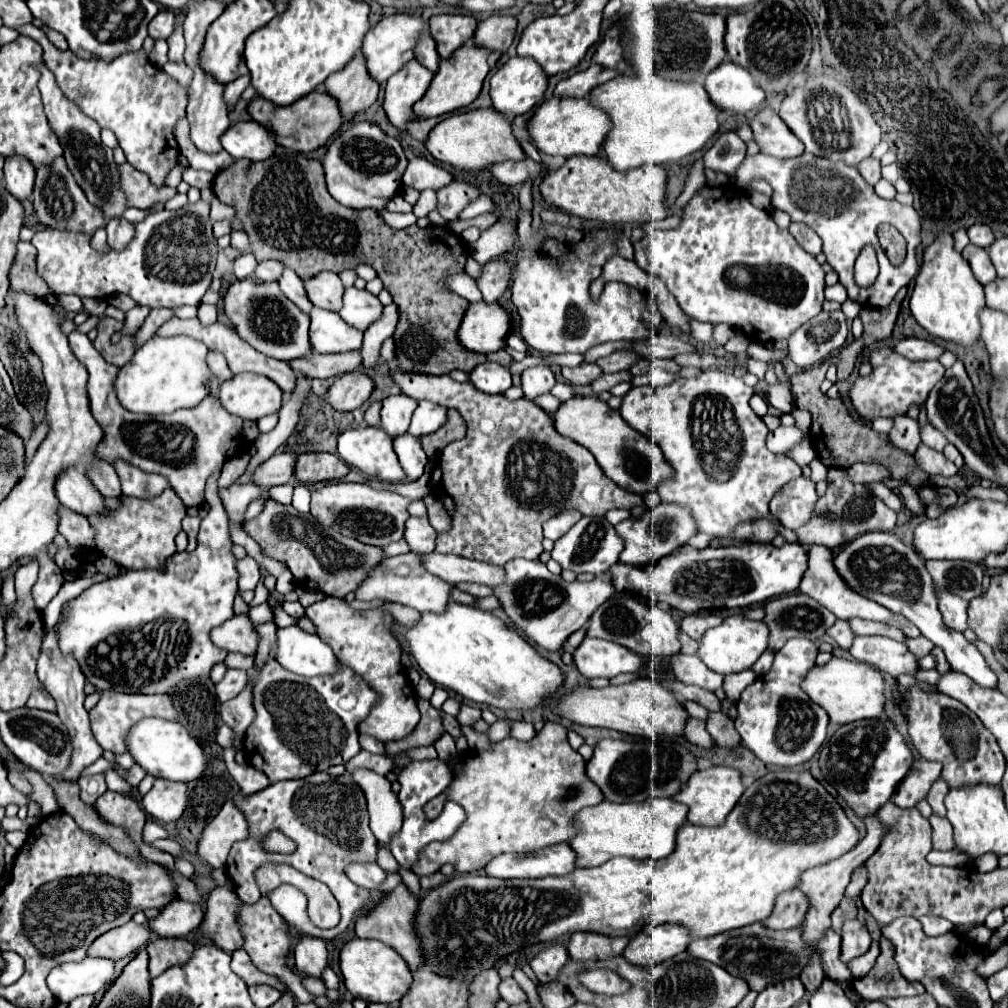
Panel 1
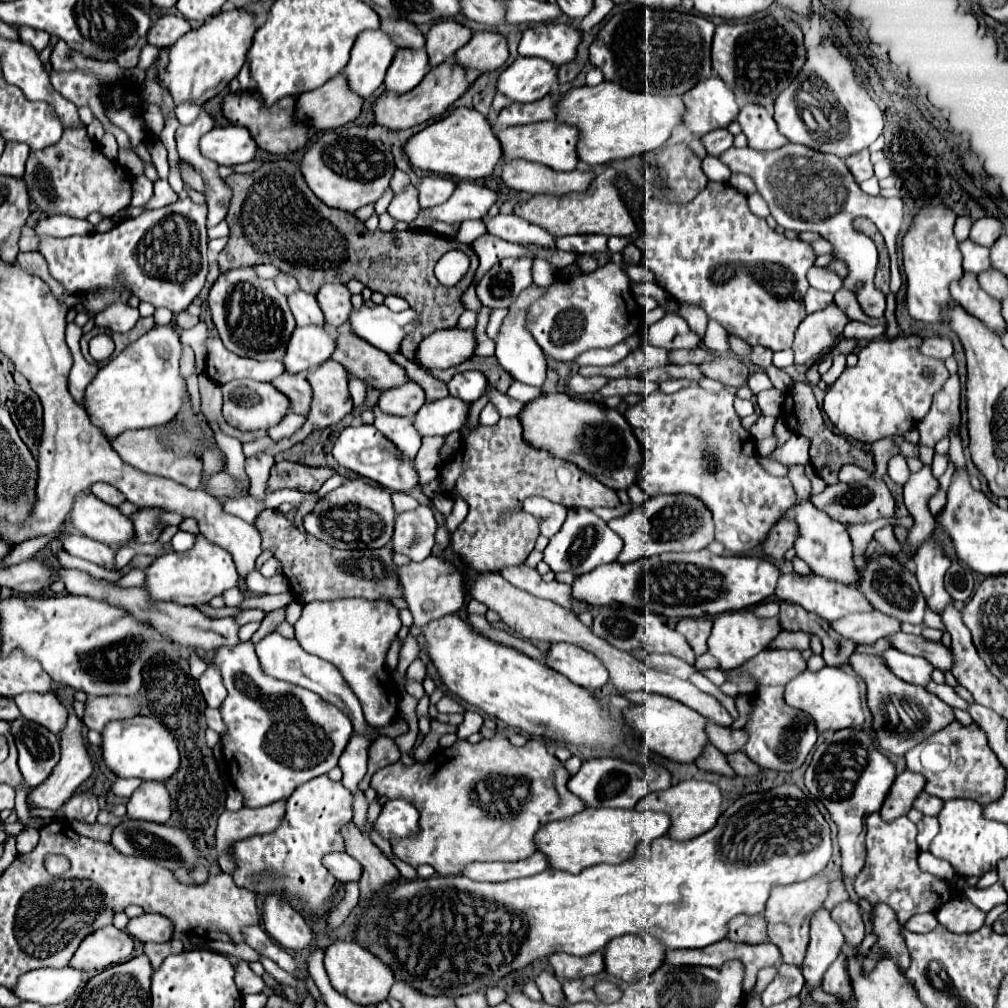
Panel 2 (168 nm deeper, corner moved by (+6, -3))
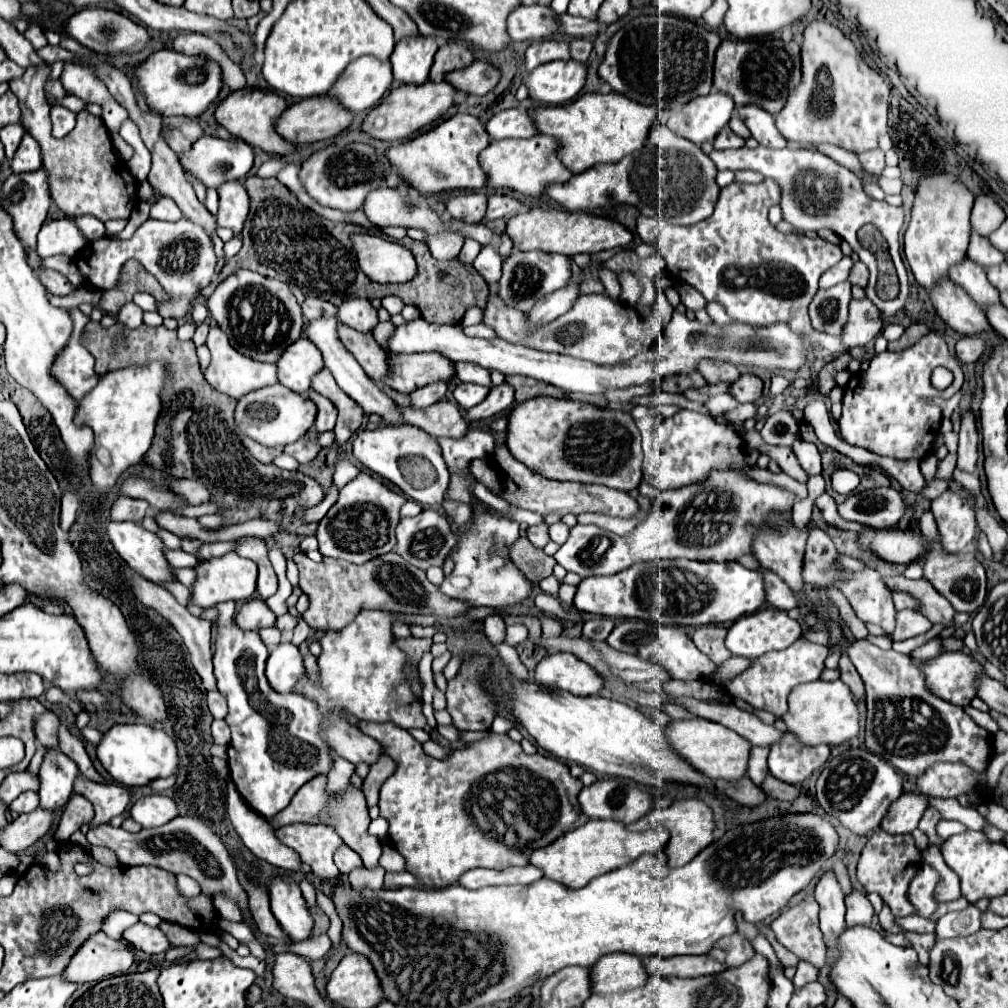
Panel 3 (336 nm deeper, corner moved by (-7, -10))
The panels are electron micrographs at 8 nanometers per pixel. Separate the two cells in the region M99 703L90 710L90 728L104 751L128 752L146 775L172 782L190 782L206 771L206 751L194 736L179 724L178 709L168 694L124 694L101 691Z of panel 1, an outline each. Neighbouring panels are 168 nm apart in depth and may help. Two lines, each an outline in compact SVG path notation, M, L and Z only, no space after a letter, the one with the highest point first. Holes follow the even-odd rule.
M113 690L101 691L99 703L90 710L90 728L104 751L119 754L128 752L126 748L126 736L131 726L139 720L147 717L157 717L178 721L178 709L168 694L124 694Z
M157 717L139 720L127 733L126 748L135 765L141 766L146 775L155 779L186 783L199 779L206 771L206 751L203 751L202 745L198 744L195 737L191 736L179 721Z

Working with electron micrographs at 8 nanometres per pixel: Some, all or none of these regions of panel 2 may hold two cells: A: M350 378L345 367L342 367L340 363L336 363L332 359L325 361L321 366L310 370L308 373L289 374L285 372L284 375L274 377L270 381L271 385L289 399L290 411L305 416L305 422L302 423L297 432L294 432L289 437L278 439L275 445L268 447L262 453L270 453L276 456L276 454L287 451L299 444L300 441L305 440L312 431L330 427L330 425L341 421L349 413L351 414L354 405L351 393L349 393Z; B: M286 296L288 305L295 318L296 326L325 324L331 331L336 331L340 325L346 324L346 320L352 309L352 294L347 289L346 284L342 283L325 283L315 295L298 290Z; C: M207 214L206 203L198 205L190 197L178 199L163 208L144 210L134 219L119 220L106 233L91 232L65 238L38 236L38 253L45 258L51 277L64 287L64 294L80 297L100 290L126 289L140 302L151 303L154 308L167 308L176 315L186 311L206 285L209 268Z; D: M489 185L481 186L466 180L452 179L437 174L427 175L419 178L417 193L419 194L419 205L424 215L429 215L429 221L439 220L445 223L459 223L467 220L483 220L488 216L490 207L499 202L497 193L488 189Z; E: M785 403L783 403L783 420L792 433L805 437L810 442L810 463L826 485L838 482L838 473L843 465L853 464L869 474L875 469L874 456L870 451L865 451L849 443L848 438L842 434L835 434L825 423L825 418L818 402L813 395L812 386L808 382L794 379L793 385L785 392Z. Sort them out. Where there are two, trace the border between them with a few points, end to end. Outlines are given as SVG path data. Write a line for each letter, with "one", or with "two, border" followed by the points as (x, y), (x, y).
A: two, border (306, 373), (306, 381), (311, 388), (311, 398), (305, 416)
B: two, border (315, 295), (320, 309), (324, 323)
C: one
D: two, border (457, 181), (454, 189), (443, 202), (429, 207), (424, 212)
E: one

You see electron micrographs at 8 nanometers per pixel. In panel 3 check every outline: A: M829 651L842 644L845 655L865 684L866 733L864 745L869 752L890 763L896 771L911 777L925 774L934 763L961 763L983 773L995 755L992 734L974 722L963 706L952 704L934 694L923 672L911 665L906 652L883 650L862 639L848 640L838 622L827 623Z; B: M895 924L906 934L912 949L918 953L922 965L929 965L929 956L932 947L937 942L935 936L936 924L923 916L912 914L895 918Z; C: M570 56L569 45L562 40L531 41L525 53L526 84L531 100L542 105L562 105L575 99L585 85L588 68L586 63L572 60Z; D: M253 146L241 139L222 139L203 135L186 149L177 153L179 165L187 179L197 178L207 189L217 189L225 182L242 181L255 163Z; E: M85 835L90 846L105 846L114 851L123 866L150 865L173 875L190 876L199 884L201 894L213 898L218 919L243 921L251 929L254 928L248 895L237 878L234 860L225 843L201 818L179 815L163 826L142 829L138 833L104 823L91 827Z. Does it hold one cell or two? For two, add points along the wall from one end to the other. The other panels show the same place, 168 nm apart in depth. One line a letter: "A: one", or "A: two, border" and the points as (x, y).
A: one
B: two, border (934, 933), (908, 932), (906, 934)
C: two, border (569, 59), (554, 59), (541, 63), (528, 73)
D: one
E: two, border (213, 899), (219, 894), (230, 899), (237, 906), (242, 920)

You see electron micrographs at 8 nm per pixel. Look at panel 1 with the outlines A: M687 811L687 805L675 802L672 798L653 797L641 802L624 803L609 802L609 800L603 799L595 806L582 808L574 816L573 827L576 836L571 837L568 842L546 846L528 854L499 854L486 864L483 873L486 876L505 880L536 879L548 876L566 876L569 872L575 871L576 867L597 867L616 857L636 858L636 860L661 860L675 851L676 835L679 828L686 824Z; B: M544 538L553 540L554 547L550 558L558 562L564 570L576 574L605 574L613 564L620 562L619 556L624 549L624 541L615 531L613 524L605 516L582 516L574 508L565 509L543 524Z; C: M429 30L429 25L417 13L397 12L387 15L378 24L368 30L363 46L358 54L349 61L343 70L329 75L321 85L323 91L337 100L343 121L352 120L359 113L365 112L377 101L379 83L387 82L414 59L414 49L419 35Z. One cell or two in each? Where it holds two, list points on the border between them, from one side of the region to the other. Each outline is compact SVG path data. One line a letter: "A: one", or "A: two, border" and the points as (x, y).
A: two, border (565, 843), (575, 854), (576, 866)
B: two, border (582, 516), (568, 530), (555, 541)
C: two, border (360, 51), (368, 73), (378, 83)

